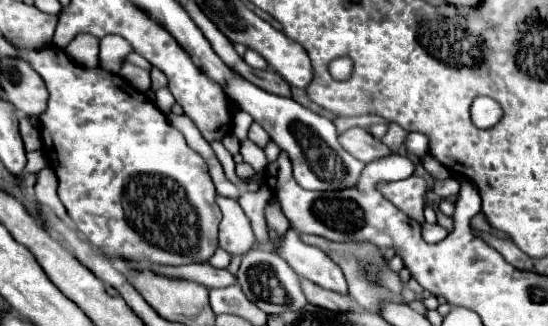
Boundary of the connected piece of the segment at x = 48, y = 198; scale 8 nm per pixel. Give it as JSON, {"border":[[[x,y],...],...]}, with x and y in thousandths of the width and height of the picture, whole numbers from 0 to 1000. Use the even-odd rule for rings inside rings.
{"border":[[[82,512],[78,525],[68,531],[68,567],[64,567],[64,604],[71,623],[82,623],[86,635],[93,635],[100,647],[100,660],[115,678],[122,678],[122,653],[119,635],[111,629],[108,604],[104,604],[104,537],[93,525],[93,512]]]}

